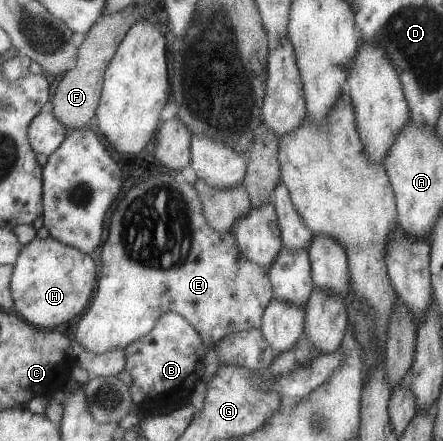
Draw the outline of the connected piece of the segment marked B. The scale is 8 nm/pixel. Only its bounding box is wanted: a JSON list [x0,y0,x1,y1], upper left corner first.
[123,314,207,415]

